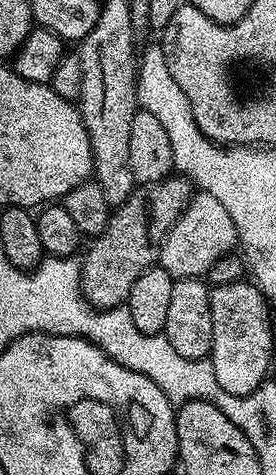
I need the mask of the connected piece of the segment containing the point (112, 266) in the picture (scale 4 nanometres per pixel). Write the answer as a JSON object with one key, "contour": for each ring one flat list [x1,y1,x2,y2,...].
{"contour":[[173,173,162,181,133,187,127,201,119,204,113,210,108,219,107,229,89,242,92,244,88,247,88,256,83,256,80,264,80,291,84,295,84,300,91,307,107,309,127,304,128,294,134,285,134,281,138,281,138,277,142,277,144,270,157,262,159,249,164,244,164,236,176,224,180,212,190,202,193,194,193,184,179,173]]}

